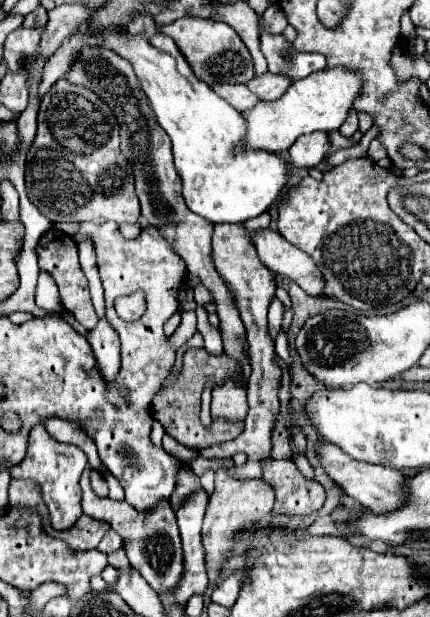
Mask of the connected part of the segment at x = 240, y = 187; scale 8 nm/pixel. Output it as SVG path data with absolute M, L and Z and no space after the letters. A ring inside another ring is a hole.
M91 17L73 29L73 33L79 31L89 31L89 37L107 41L109 49L133 65L159 125L173 141L175 169L183 185L181 193L193 213L215 223L243 223L269 209L287 183L285 161L267 151L239 151L245 135L241 113L195 77L173 39L161 31L155 35L131 35L127 29L113 25L93 29Z

